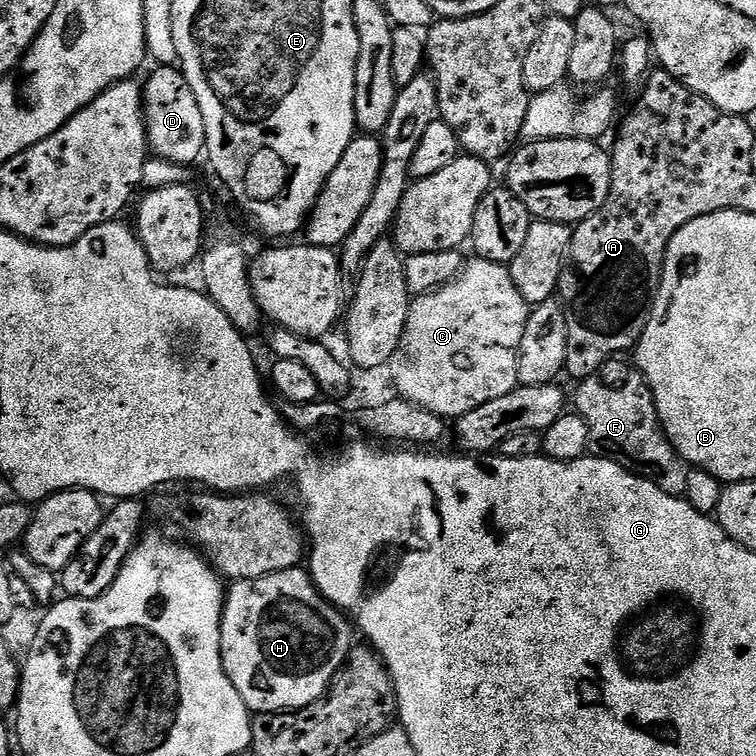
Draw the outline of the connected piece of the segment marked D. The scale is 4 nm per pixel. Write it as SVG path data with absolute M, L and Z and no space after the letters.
M160 66L149 78L144 90L144 126L148 129L148 146L153 157L169 160L170 163L195 165L195 160L205 155L206 122L202 122L202 106L198 106L198 98L194 98L194 90L190 90L190 82L186 82L184 73L176 66Z

